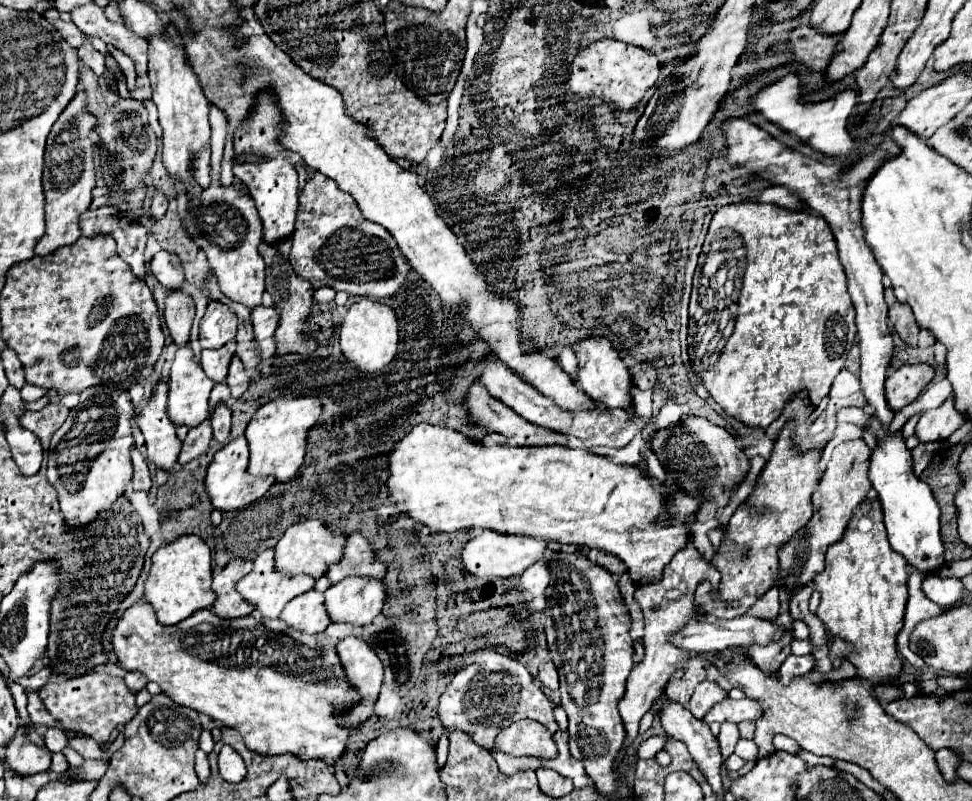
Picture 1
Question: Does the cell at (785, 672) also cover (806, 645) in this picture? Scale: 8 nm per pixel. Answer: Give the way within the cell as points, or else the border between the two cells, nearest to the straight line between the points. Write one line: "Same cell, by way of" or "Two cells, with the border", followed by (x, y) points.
Two cells, with the border (791, 653), (798, 656), (812, 654)

